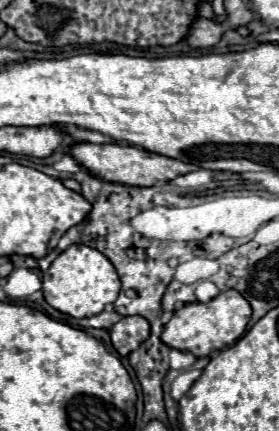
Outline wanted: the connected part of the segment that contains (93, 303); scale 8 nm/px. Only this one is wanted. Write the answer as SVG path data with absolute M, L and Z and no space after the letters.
M70 245L64 253L60 253L50 269L44 273L42 293L48 305L66 313L70 317L94 317L108 303L114 303L120 291L120 279L114 265L96 249L86 245Z

